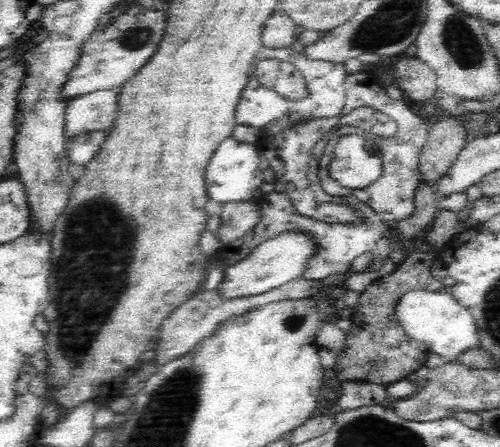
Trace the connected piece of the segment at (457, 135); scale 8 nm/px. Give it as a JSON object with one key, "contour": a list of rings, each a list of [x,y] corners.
{"contour":[[[459,117],[436,118],[433,126],[428,128],[428,137],[423,145],[421,153],[421,164],[419,172],[421,178],[431,181],[435,184],[442,174],[445,174],[449,167],[457,160],[461,149],[466,145],[468,126],[465,125],[464,119]]]}

